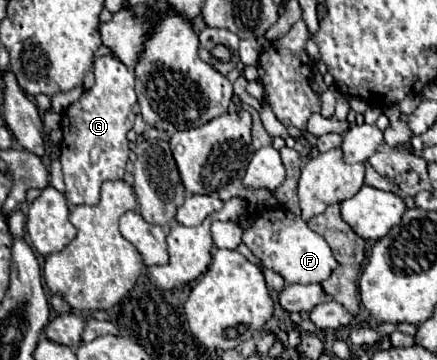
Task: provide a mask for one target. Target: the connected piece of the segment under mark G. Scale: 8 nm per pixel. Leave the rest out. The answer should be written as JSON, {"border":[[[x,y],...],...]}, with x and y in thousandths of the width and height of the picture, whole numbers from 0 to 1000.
{"border":[[[222,158],[213,175],[217,197],[217,236],[208,247],[195,247],[185,275],[162,286],[140,331],[140,364],[144,364],[144,397],[135,447],[144,458],[149,486],[149,553],[158,569],[222,569],[227,564],[227,519],[245,497],[277,497],[286,486],[286,458],[295,442],[295,392],[291,369],[304,358],[309,314],[300,308],[314,286],[309,269],[309,208],[263,158]]]}

